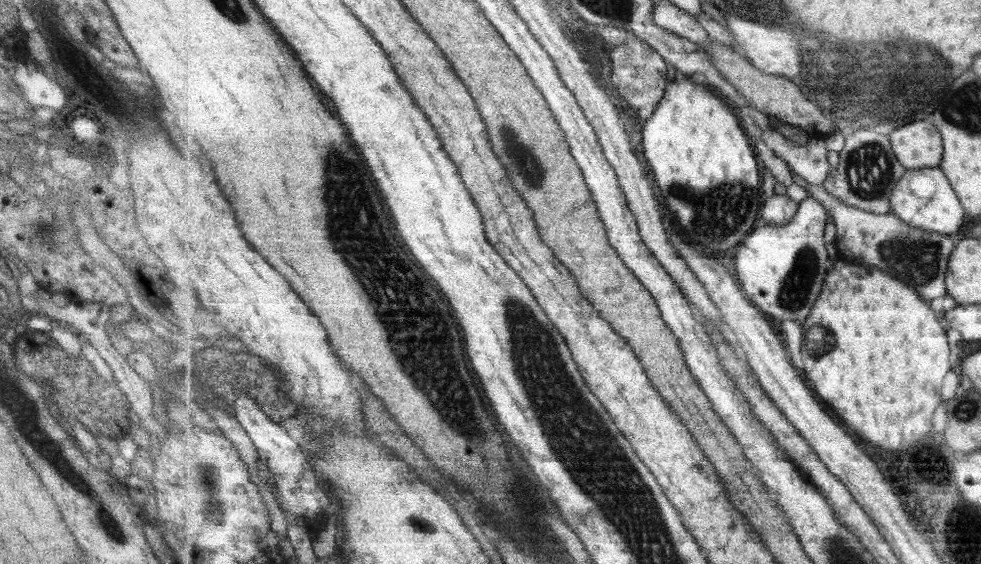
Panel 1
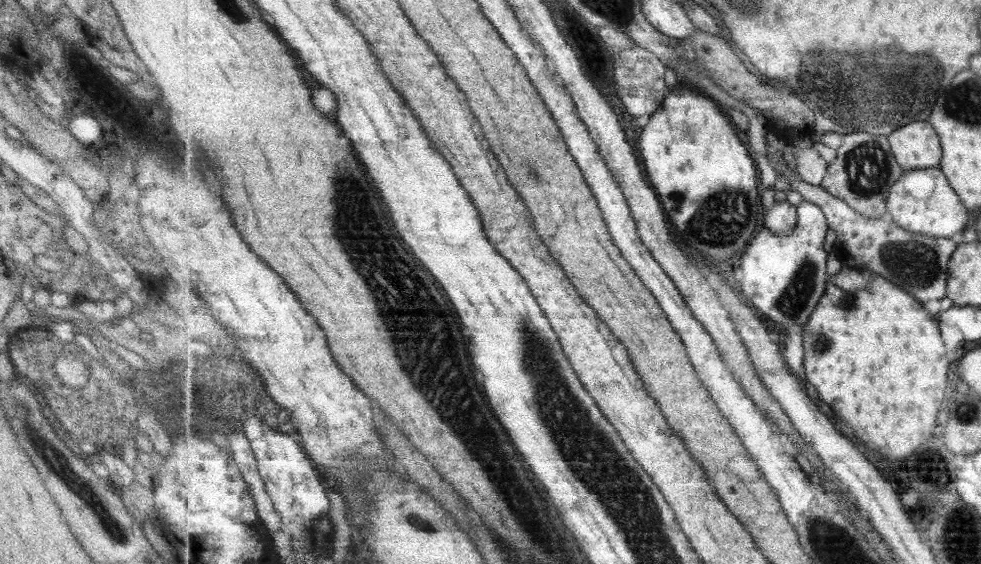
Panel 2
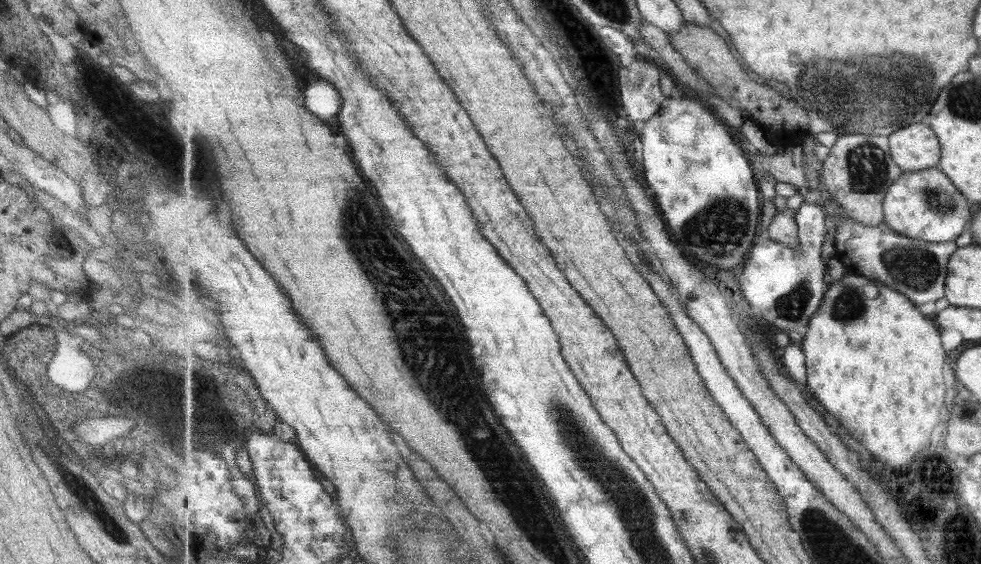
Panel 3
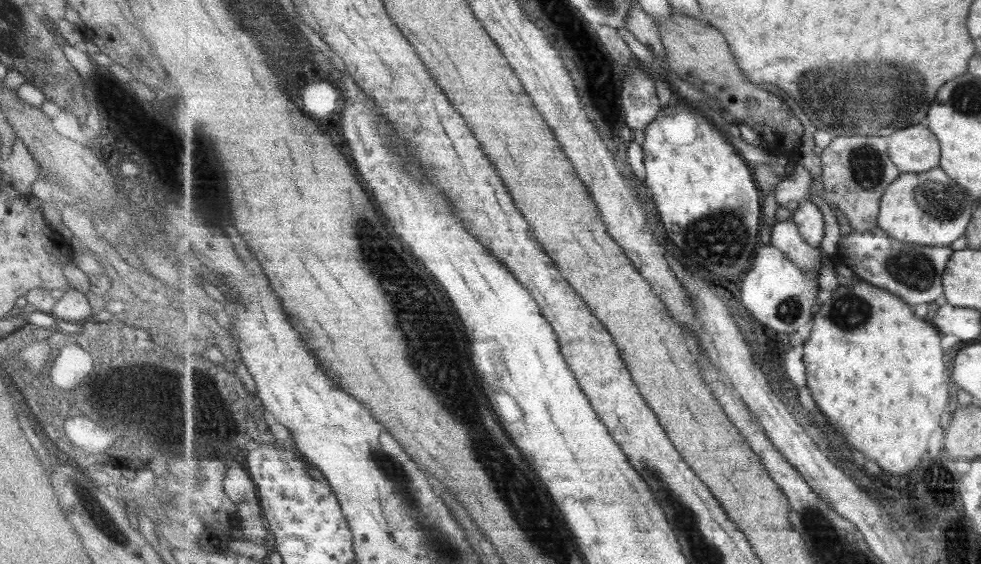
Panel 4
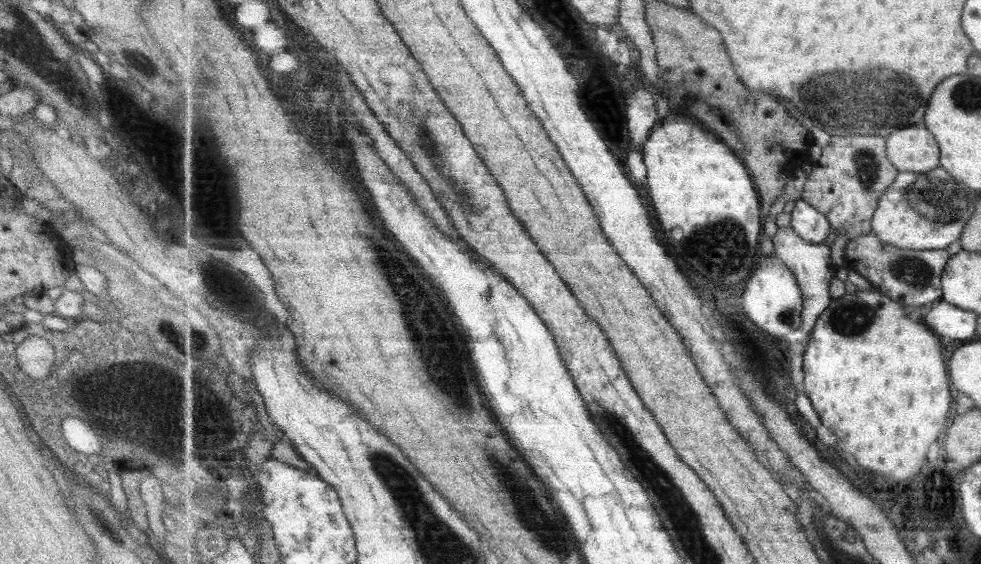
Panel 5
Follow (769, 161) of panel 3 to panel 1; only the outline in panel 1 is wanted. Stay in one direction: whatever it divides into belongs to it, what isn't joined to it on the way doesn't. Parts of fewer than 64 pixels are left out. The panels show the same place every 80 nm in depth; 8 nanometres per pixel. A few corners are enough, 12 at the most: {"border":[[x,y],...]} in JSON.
{"border":[[809,185],[842,260],[928,302],[948,293],[953,236],[863,211]]}

